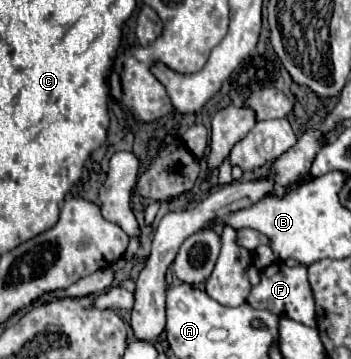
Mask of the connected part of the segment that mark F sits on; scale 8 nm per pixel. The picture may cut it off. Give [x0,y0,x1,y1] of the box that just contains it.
[248,261,316,327]

